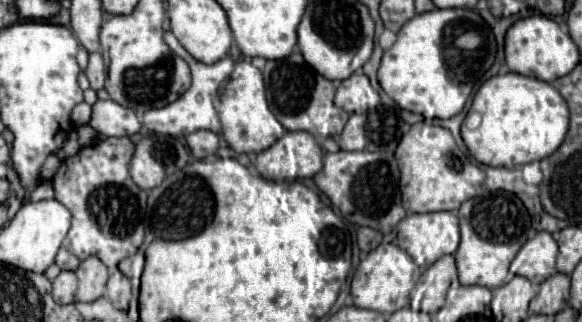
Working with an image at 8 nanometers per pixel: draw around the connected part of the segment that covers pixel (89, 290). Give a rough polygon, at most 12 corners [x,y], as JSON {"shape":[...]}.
{"shape":[[91,256],[79,264],[77,300],[105,292],[107,266]]}

